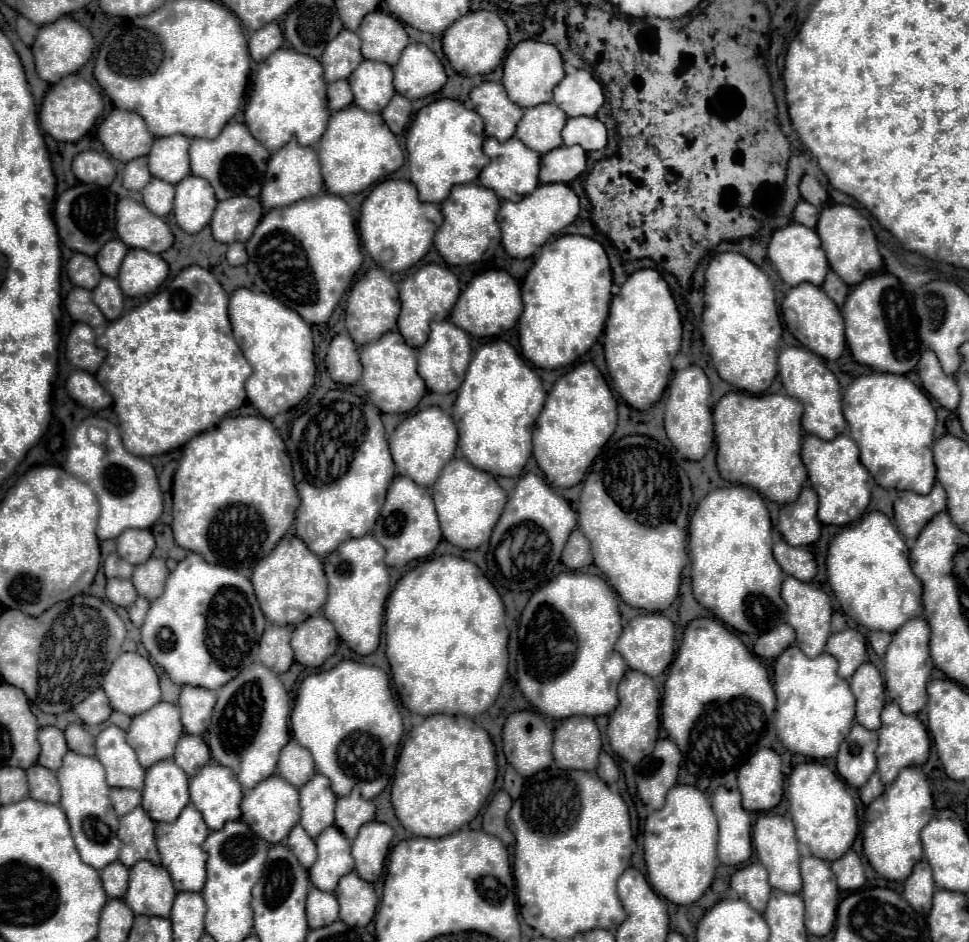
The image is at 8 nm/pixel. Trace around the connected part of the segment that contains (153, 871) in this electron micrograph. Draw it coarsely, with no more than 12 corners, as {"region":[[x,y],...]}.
{"region":[[138,861],[124,901],[168,917],[176,889],[162,865]]}

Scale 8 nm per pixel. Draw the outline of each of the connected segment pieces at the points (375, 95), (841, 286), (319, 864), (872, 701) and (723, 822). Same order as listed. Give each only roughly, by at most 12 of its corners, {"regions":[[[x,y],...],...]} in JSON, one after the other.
{"regions":[[[364,59],[348,77],[354,103],[380,113],[396,93],[392,69]],[[834,271],[822,283],[824,291],[842,307],[848,285]],[[330,825],[316,837],[310,881],[334,891],[354,871],[350,841]],[[872,663],[848,683],[856,697],[856,721],[880,729],[884,683]],[[718,787],[718,859],[738,865],[752,855],[752,819],[738,789]]]}

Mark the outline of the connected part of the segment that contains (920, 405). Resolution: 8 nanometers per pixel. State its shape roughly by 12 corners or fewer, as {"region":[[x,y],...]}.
{"region":[[904,375],[856,377],[842,411],[882,487],[934,485],[936,413]]}

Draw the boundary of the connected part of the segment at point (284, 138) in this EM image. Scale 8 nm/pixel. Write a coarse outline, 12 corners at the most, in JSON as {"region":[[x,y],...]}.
{"region":[[318,59],[262,63],[244,119],[268,151],[316,145],[328,117]]}

